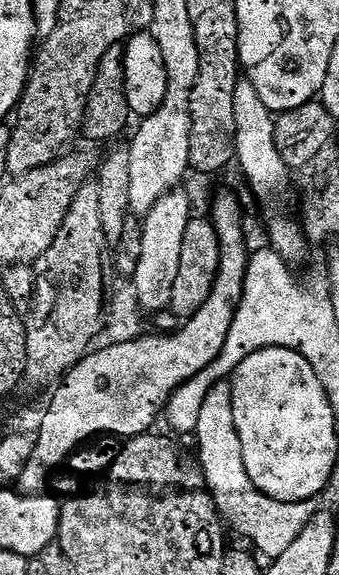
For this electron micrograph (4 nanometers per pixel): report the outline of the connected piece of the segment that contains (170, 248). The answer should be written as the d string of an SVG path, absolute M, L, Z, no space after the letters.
M175 188L156 200L156 204L141 219L141 255L132 281L143 311L165 311L169 307L172 284L176 280L176 272L180 272L180 244L184 244L184 228L188 228L191 217L189 196L182 188Z

